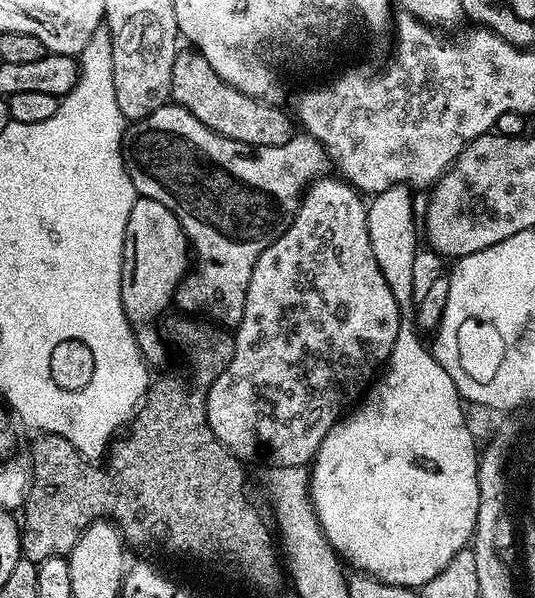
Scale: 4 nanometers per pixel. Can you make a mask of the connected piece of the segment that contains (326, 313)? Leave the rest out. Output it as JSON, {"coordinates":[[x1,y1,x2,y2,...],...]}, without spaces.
{"coordinates":[[325,176,313,182,305,190,304,199,300,201,298,212,286,232,278,236,278,240,274,240,274,244,270,244,270,248,262,252,262,256,258,256,258,264,254,264,254,272,250,272,250,284,246,288,246,312,242,312,240,325,234,330,234,360,230,360,225,370,221,370,220,375,212,381,212,387,208,389,206,416,214,436,218,436,222,445,227,446,228,451,241,460,265,458,272,466,308,466,316,457,322,440,326,440,332,427,369,389,378,371,387,363,396,346,399,331,400,309,394,300,394,292,390,292,390,284,386,284,386,276,382,276,382,268,378,268,378,260,374,260,374,248,370,248,365,199,347,182,336,176]]}

